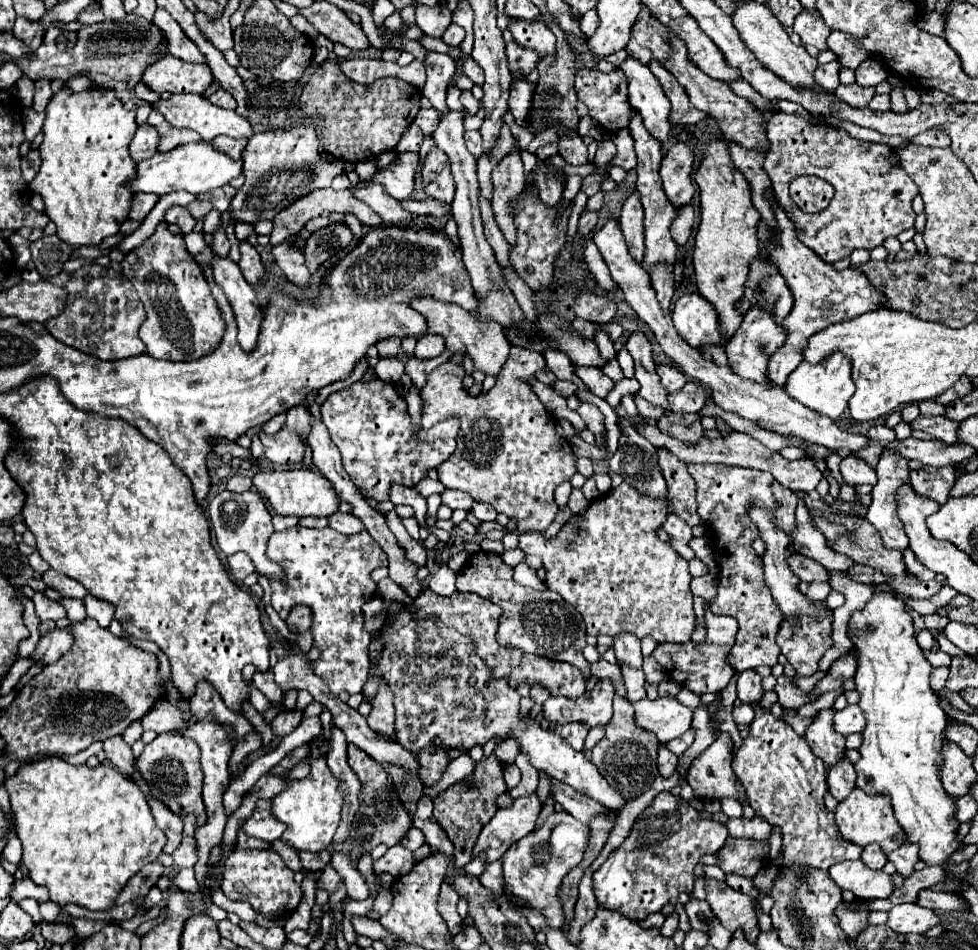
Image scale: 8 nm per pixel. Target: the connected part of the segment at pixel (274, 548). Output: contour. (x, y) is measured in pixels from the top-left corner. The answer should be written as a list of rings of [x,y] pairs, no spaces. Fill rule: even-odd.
[[[292,527],[282,533],[274,533],[268,541],[266,557],[272,559],[286,575],[282,579],[270,579],[272,607],[282,619],[294,605],[308,605],[312,609],[312,637],[314,647],[320,649],[320,659],[310,661],[310,667],[324,679],[332,695],[340,691],[360,693],[368,681],[368,645],[370,635],[364,629],[362,605],[376,593],[376,583],[370,571],[386,567],[386,553],[378,549],[370,533],[360,531],[356,535],[342,535],[330,527],[306,529]]]

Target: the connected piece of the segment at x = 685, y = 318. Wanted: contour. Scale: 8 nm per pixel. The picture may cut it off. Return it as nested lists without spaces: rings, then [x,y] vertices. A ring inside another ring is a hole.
[[[700,293],[682,295],[674,303],[672,321],[674,321],[678,335],[690,347],[718,345],[720,343],[714,307]]]

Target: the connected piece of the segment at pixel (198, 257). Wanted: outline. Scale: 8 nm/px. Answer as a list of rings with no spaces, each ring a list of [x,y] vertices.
[[[192,231],[188,235],[184,235],[184,243],[186,243],[186,251],[194,257],[194,261],[204,261],[204,237],[198,231]]]

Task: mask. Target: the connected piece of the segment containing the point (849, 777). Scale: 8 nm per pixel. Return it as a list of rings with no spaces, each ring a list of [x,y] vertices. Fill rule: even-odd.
[[[844,753],[840,755],[838,763],[828,767],[828,791],[838,799],[846,799],[850,791],[856,787],[856,769],[854,763],[850,763]]]

